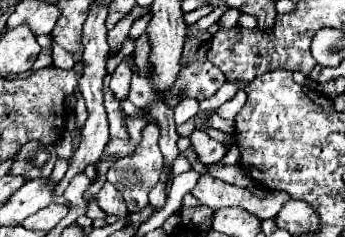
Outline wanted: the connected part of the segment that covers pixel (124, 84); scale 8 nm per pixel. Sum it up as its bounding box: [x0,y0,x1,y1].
[109,60,133,98]

